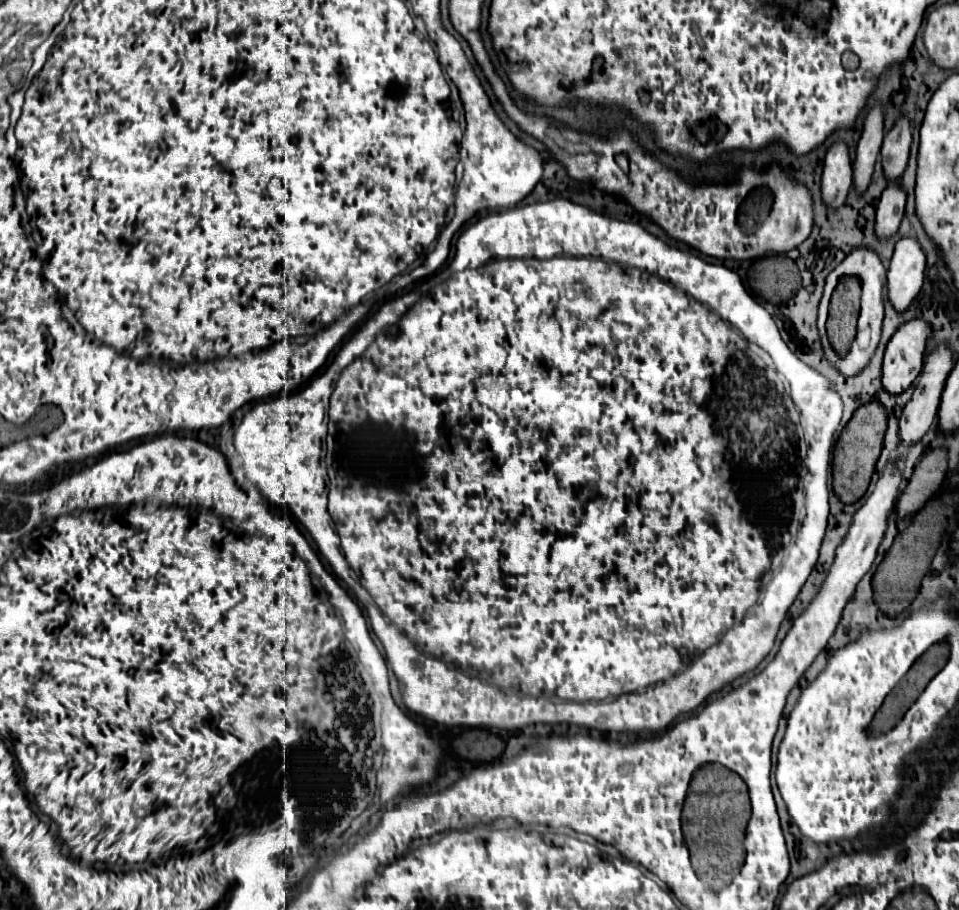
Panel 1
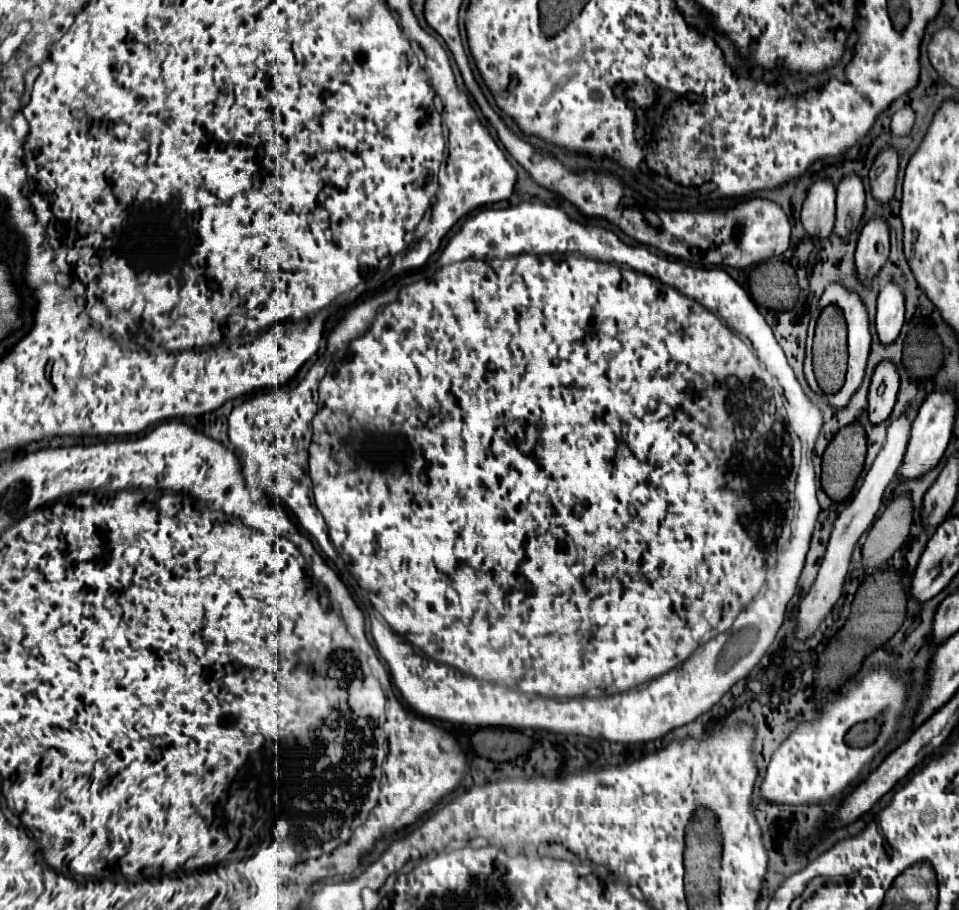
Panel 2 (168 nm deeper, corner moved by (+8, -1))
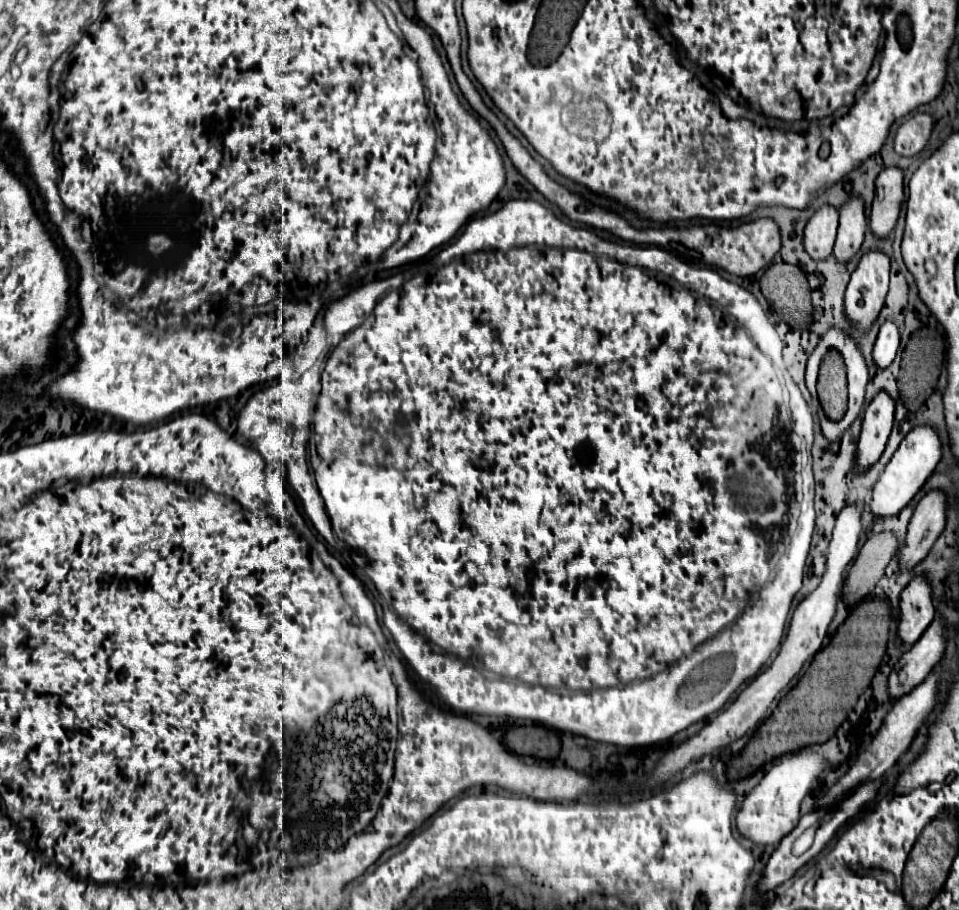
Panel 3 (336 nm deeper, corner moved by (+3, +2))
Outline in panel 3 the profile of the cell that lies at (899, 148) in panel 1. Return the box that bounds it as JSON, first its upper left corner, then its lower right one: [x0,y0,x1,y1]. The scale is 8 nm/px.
[870,166,904,236]

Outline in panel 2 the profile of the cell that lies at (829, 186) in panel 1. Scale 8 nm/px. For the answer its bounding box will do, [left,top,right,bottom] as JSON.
[801,179,835,239]

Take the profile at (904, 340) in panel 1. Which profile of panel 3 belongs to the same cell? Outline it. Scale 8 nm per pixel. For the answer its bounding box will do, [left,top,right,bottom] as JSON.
[858,390,896,470]

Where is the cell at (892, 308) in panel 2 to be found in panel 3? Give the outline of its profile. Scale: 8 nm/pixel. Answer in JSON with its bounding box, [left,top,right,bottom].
[872,318,900,368]

